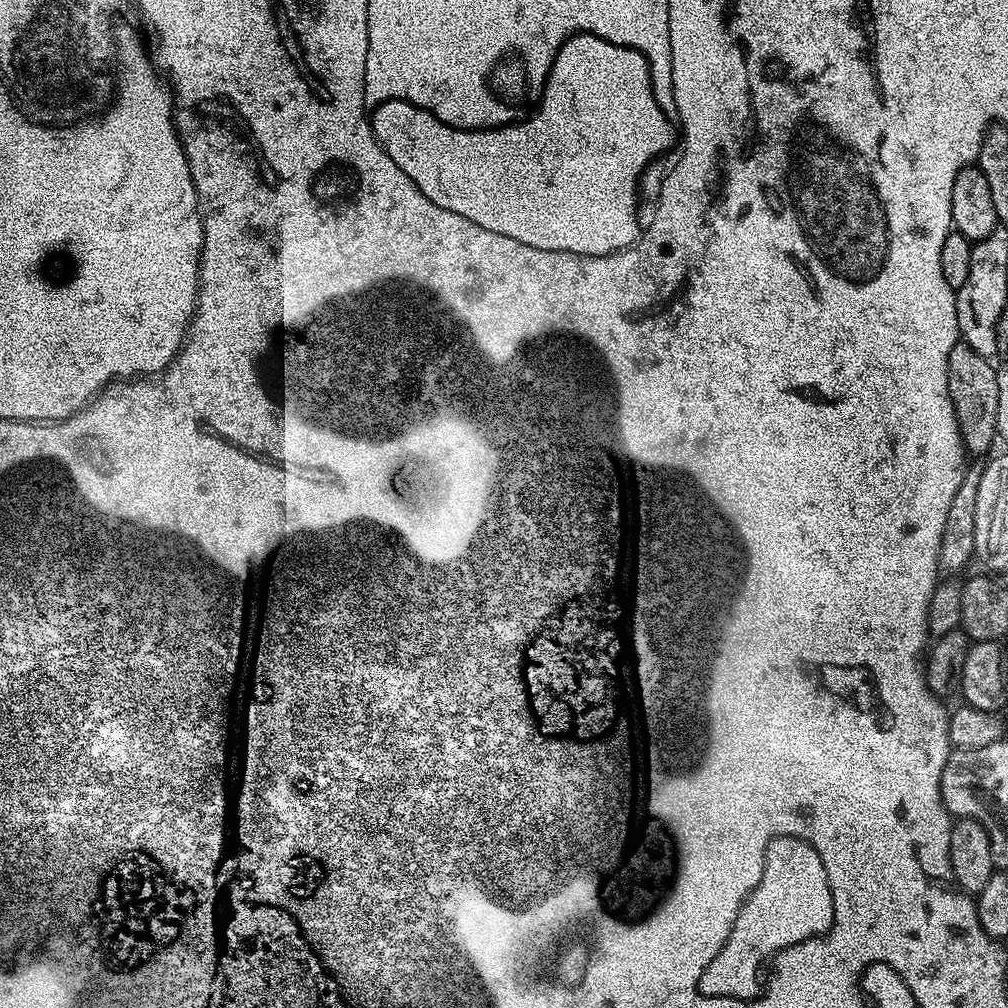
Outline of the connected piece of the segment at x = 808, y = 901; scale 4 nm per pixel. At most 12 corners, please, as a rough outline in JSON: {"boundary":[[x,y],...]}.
{"boundary":[[768,844],[692,996],[764,1004],[780,956],[836,932],[818,850]]}

